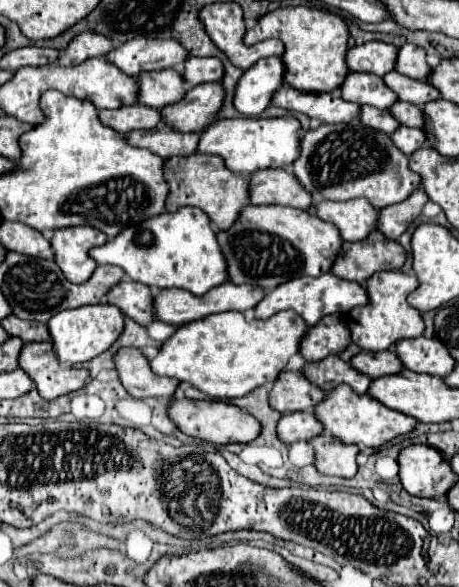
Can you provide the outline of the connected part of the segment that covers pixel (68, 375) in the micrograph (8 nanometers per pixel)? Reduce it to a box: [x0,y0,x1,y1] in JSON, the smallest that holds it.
[20,342,90,400]

